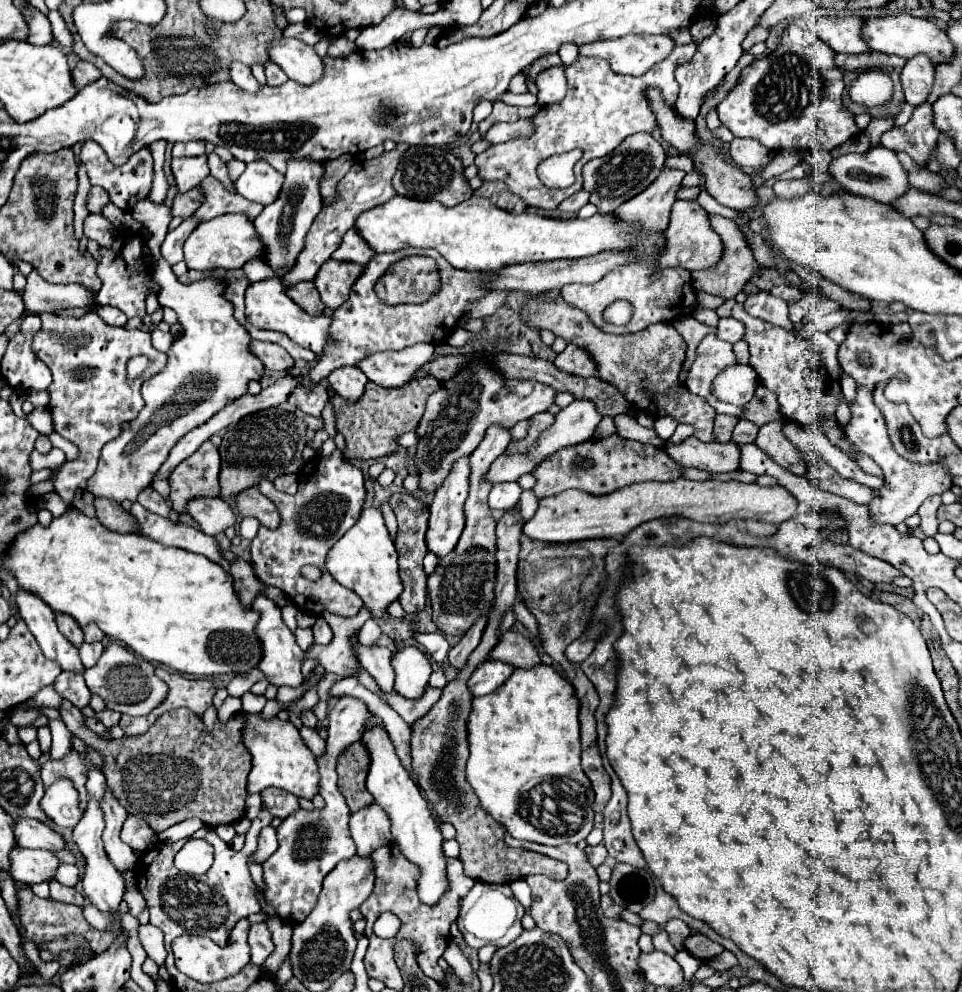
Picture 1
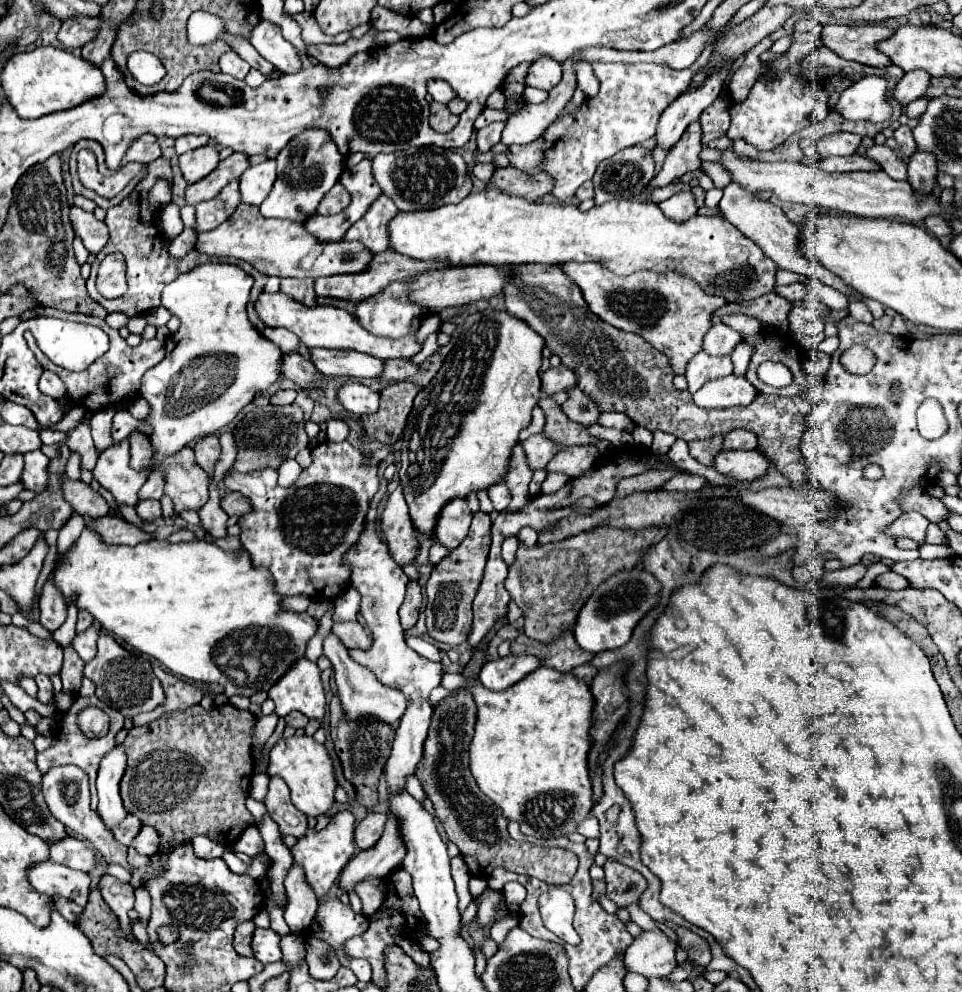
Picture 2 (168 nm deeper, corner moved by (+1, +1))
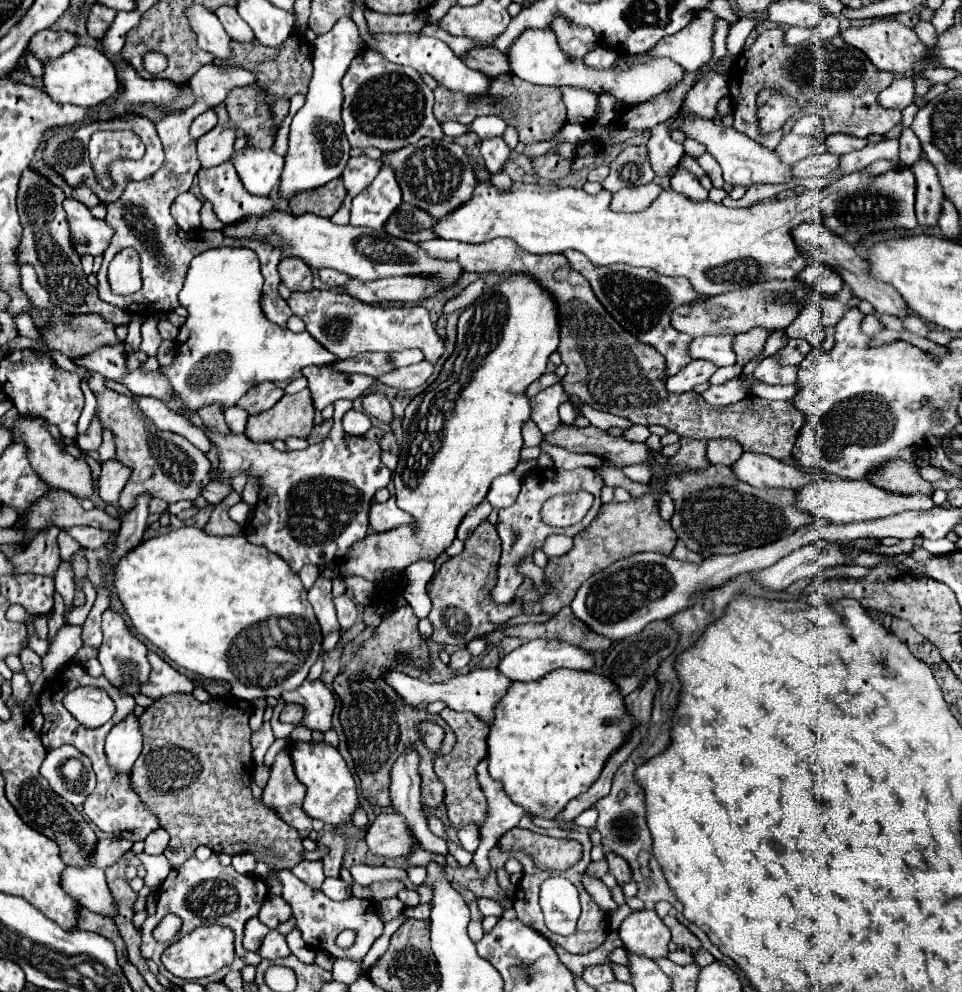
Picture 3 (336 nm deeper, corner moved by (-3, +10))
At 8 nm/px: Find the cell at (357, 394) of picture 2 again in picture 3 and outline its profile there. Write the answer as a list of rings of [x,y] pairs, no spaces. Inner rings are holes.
[[[380,391],[366,393],[366,395],[362,397],[362,407],[364,407],[364,413],[374,415],[374,417],[378,417],[380,421],[386,421],[386,423],[392,421],[392,407],[390,407],[386,395],[380,393]]]

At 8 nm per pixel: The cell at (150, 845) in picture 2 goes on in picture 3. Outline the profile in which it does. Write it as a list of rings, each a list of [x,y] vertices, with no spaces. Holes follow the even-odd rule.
[[[160,827],[156,831],[152,831],[146,839],[144,839],[144,845],[146,845],[146,853],[148,855],[162,855],[164,849],[168,847],[168,841],[170,841],[170,835]]]

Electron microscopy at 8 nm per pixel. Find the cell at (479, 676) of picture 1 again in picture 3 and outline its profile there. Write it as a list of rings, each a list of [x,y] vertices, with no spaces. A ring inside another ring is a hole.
[[[536,639],[536,641],[528,641],[524,645],[520,645],[518,649],[514,649],[512,653],[508,653],[506,657],[502,657],[498,671],[502,675],[506,675],[510,681],[534,681],[544,677],[546,673],[550,673],[552,669],[558,667],[570,667],[570,669],[592,669],[594,667],[594,659],[590,653],[584,653],[584,649],[574,647],[570,643],[562,643],[562,641],[546,641],[546,639]]]

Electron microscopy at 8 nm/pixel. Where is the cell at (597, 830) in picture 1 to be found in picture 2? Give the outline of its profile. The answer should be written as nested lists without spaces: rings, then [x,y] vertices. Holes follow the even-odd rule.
[[[594,816],[584,818],[584,822],[578,824],[578,832],[584,838],[598,838],[598,822],[596,822],[596,818]]]

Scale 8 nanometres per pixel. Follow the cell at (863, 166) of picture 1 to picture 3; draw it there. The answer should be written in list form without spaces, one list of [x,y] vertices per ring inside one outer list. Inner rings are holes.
[[[822,153],[822,155],[808,155],[806,159],[798,161],[792,167],[794,177],[824,177],[840,167],[840,157],[834,153]]]

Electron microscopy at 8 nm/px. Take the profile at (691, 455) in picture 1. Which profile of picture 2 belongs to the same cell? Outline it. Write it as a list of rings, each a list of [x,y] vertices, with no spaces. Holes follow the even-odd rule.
[[[734,450],[734,452],[720,452],[716,456],[714,468],[720,474],[734,478],[738,482],[752,482],[766,476],[770,462],[758,450],[748,450],[748,452]]]

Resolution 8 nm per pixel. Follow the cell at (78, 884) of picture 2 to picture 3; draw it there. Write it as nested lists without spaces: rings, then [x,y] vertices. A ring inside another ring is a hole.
[[[66,865],[66,869],[62,871],[62,877],[60,877],[60,885],[70,897],[74,897],[86,909],[100,913],[100,915],[114,917],[116,905],[108,891],[102,869]]]

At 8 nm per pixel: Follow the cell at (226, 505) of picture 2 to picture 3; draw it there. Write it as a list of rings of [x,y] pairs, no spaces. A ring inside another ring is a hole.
[[[212,481],[208,483],[204,489],[202,489],[202,497],[212,503],[212,505],[218,505],[228,493],[232,491],[232,485],[226,483],[226,481]]]

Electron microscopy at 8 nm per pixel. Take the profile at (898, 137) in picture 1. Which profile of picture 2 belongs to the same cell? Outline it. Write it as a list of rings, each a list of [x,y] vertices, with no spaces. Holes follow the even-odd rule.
[[[914,152],[914,156],[908,160],[910,186],[922,196],[930,196],[936,188],[936,178],[938,178],[938,170],[934,156],[928,152]]]

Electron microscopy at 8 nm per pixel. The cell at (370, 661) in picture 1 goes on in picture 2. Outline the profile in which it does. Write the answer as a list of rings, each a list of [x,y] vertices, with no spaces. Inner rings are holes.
[[[352,620],[352,622],[334,622],[332,632],[344,642],[346,648],[362,648],[362,650],[366,650],[366,648],[372,646],[372,638],[368,638],[364,628],[356,620]]]

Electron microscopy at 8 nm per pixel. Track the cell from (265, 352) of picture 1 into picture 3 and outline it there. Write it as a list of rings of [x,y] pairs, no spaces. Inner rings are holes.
[[[304,367],[302,375],[308,379],[308,389],[312,393],[314,409],[320,413],[326,405],[336,399],[356,399],[366,393],[374,379],[364,375],[338,373],[330,367]]]

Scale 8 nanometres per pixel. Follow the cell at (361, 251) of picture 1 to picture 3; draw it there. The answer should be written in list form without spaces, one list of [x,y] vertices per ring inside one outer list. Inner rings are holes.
[[[390,167],[380,169],[378,177],[356,199],[352,199],[350,225],[382,231],[394,209],[402,203],[402,193]]]

